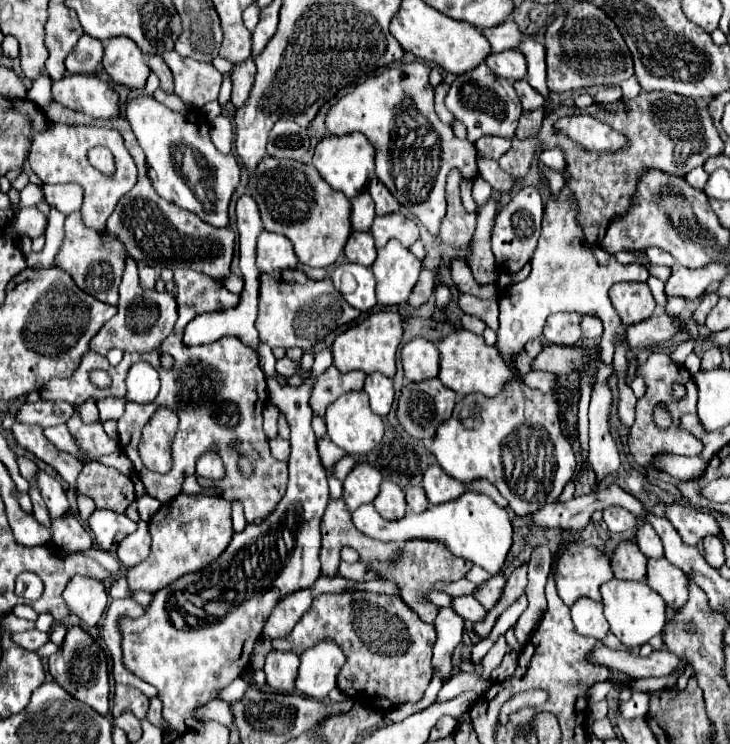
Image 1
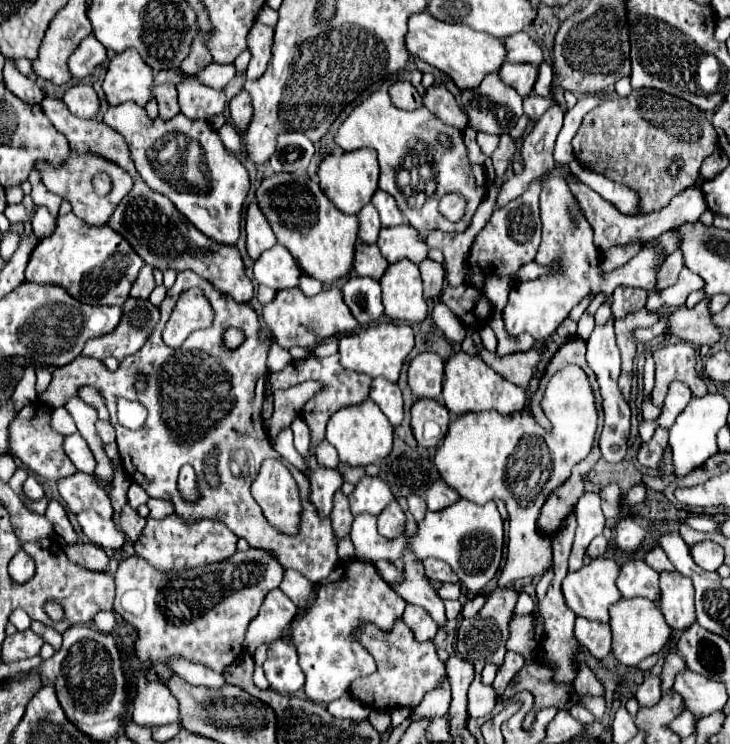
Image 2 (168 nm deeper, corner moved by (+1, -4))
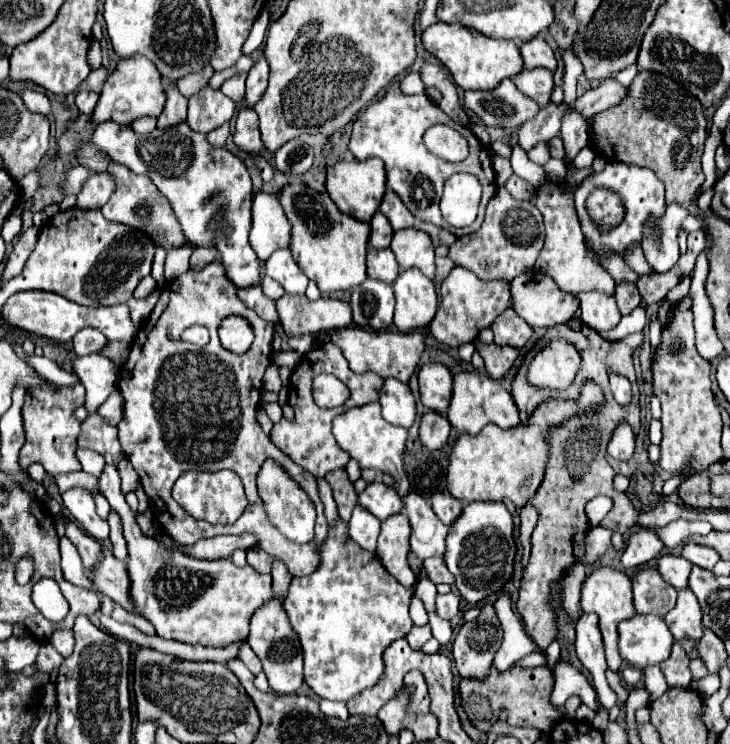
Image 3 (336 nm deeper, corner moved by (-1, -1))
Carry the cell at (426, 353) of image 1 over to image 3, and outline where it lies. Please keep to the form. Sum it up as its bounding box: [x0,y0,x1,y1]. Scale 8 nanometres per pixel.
[418,362,452,412]

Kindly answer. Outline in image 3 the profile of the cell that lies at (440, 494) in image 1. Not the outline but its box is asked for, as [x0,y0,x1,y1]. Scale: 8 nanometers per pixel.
[432,492,464,526]

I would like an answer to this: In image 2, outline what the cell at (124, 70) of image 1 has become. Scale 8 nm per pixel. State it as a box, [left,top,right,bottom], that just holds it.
[104,49,152,107]

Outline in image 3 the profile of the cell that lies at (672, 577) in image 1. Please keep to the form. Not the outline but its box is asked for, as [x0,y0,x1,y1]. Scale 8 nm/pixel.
[664,586,702,640]

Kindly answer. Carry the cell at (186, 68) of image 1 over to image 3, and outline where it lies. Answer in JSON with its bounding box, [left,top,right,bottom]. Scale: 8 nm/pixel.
[186,88,236,132]

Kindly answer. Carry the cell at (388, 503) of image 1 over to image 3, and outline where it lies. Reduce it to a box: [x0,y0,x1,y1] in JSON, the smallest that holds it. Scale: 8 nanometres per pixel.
[376,514,416,588]

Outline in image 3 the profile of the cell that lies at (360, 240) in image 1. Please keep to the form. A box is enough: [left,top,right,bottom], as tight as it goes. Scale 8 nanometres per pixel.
[366,248,400,284]

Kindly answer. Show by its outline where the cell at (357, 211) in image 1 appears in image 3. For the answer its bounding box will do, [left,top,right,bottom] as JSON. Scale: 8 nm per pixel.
[370,212,392,248]

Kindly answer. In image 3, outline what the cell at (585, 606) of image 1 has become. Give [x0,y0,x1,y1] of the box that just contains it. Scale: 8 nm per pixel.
[576,614,616,710]

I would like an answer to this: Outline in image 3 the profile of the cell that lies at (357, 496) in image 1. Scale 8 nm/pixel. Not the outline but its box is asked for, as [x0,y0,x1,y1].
[358,480,402,520]

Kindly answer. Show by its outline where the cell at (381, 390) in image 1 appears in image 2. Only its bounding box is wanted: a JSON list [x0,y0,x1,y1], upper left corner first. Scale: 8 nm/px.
[370,377,404,425]

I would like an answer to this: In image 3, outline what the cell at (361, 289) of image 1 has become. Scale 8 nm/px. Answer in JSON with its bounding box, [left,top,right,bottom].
[350,278,394,330]

